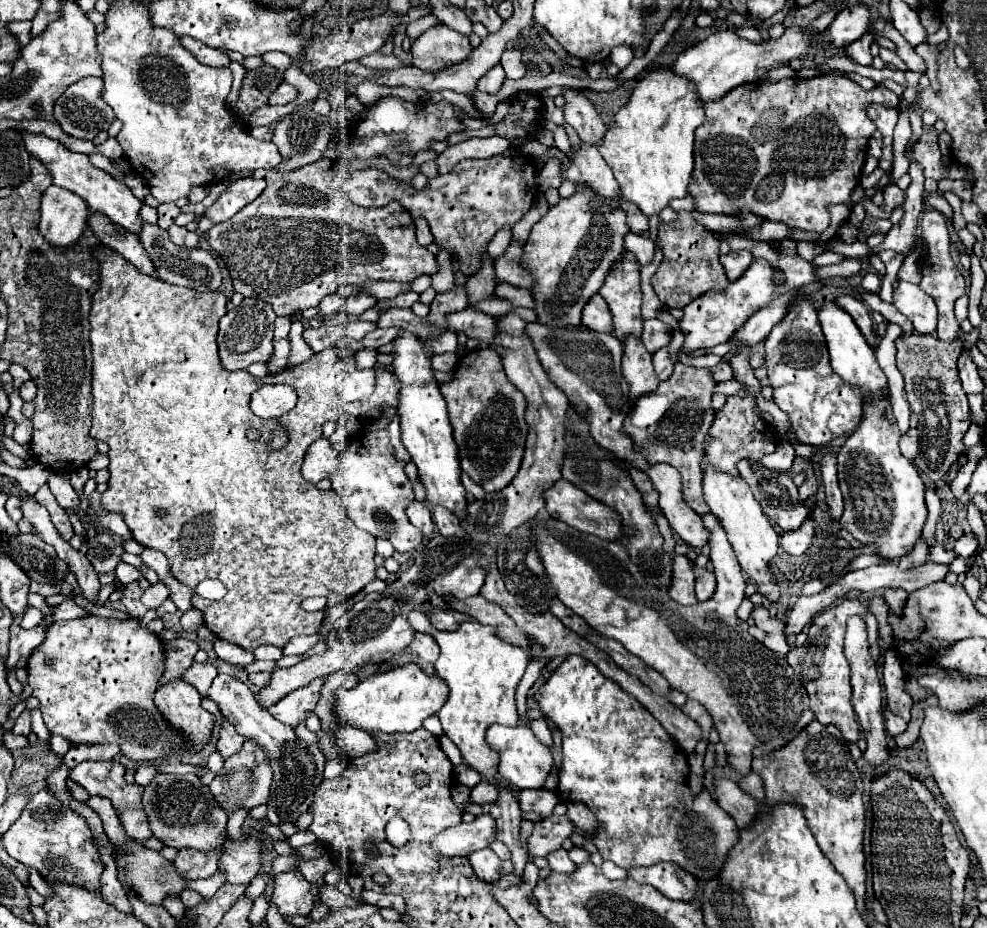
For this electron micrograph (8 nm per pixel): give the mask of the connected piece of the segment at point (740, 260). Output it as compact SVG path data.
M732 251L728 255L720 257L720 263L726 269L728 279L738 279L738 275L742 275L742 271L746 271L746 267L754 261L750 251Z

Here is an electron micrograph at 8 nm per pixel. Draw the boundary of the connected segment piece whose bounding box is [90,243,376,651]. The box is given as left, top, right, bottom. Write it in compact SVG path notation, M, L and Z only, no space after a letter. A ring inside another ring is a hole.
M102 243L98 247L92 247L90 251L94 251L92 257L100 265L100 269L98 269L100 281L98 281L98 289L92 295L92 309L90 309L90 327L92 327L90 329L90 345L92 345L92 359L94 359L94 367L92 367L94 407L92 407L90 435L94 435L100 441L106 441L110 445L110 453L108 453L108 457L110 457L110 465L108 465L110 479L108 479L108 489L102 493L102 509L104 511L120 511L124 515L124 521L126 521L132 537L144 547L162 551L166 555L166 559L170 561L172 575L180 583L194 589L202 579L218 579L226 585L228 593L226 593L226 599L222 599L222 601L210 601L210 599L202 599L200 595L192 595L192 605L204 611L204 625L218 639L226 639L226 641L230 641L230 643L234 643L234 645L238 645L246 651L254 651L256 645L276 645L276 647L282 649L296 635L314 635L314 633L318 633L320 623L324 619L324 611L312 611L310 613L310 611L304 611L300 607L300 603L308 597L324 595L328 599L328 607L332 607L340 601L346 601L346 599L354 597L358 591L364 589L366 583L374 581L376 579L376 563L374 563L374 555L376 555L374 543L376 543L376 539L370 533L354 527L354 523L346 515L346 507L344 507L342 499L338 497L338 493L334 493L332 489L320 491L314 483L310 483L302 477L302 471L300 471L302 457L304 457L306 449L316 439L322 437L322 425L326 421L338 421L338 417L344 413L348 403L358 401L362 397L366 399L366 397L372 395L372 391L374 391L374 369L364 369L364 371L356 369L354 359L340 359L336 355L336 347L332 347L332 349L326 349L326 351L314 355L310 361L306 361L302 365L288 367L278 375L266 375L262 379L252 377L248 371L244 371L244 373L226 371L220 363L218 347L216 347L218 321L220 321L222 315L226 315L226 301L228 299L224 297L224 293L220 293L220 291L200 293L196 289L178 287L178 285L170 285L166 281L154 279L154 277L138 271L138 267L134 267L120 253L114 253L110 247L106 247ZM270 383L286 383L286 385L294 387L296 395L298 395L298 403L288 415L284 415L280 419L272 419L272 425L276 425L276 423L286 425L286 429L290 429L290 433L292 433L292 439L286 445L286 449L282 449L278 453L272 453L266 445L268 443L270 421L260 419L250 411L250 395L256 389L260 389L264 385L270 385ZM250 429L256 429L260 433L260 437L256 441L250 441L246 437L246 433ZM256 627L262 627L264 633L258 639L250 639L248 633Z

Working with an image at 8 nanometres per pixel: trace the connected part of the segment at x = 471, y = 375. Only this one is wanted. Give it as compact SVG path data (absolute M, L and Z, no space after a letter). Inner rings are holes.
M491 348L462 355L454 377L454 381L442 383L440 391L448 403L454 439L460 449L458 455L462 471L480 483L488 493L500 491L514 479L522 461L522 447L528 433L524 421L524 395L512 387L504 373L502 359Z

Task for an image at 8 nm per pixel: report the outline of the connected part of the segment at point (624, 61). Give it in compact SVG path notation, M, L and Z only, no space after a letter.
M616 47L612 53L610 53L610 61L618 67L618 69L624 69L630 61L632 61L632 51L628 47Z

